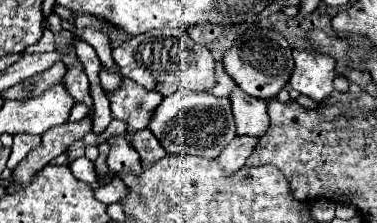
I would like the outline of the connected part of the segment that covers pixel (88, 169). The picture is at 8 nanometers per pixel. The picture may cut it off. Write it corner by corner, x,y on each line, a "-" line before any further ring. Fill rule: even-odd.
79,157
70,164
70,169
73,175
86,183
93,183
96,181
95,166
87,157

